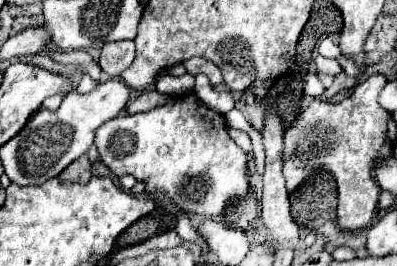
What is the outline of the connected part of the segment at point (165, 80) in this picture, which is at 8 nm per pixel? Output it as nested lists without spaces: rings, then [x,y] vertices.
[[[162,75],[156,81],[156,91],[166,93],[166,95],[184,95],[194,89],[194,77],[192,75],[182,75],[182,77],[172,77],[172,75]]]

